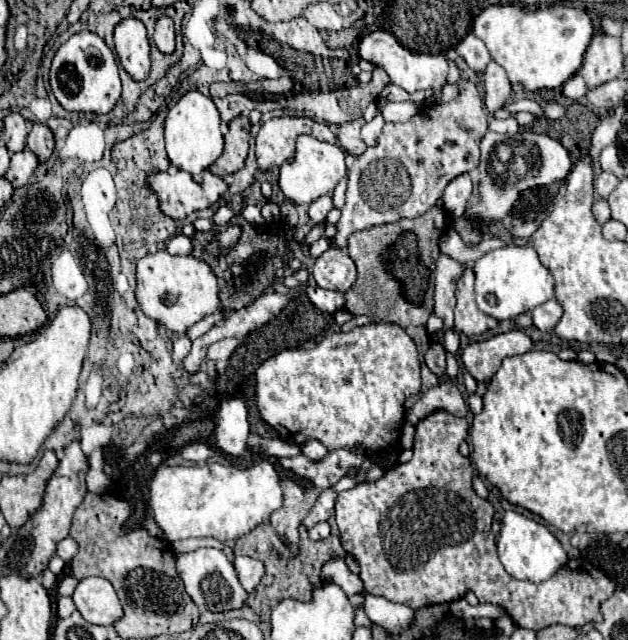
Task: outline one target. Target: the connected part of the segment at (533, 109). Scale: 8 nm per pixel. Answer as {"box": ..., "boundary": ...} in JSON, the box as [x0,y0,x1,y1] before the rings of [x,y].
{"box":[505,99,543,117],"boundary":[[[521,99],[521,101],[513,101],[509,105],[505,105],[507,111],[527,111],[527,113],[533,113],[537,117],[543,115],[543,107],[531,99]]]}

